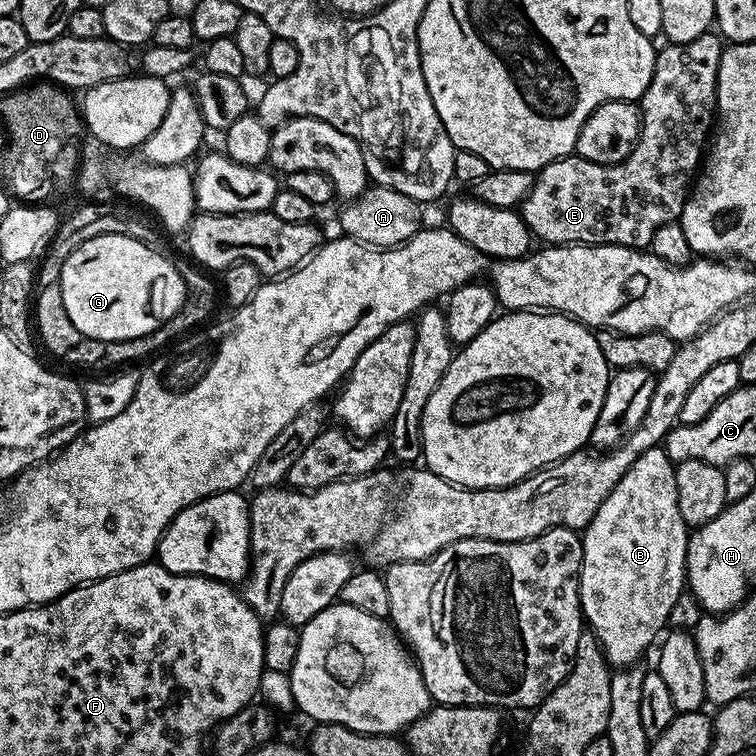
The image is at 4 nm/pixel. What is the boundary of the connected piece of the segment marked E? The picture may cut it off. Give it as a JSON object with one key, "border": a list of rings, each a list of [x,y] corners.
{"border":[[[707,31],[694,38],[694,42],[670,42],[656,53],[652,81],[638,101],[641,111],[638,142],[622,163],[599,164],[573,154],[550,162],[535,173],[530,194],[522,205],[522,215],[529,232],[537,241],[548,246],[617,244],[644,250],[651,245],[659,228],[679,221],[694,177],[701,167],[706,141],[716,116],[716,83],[721,51],[721,37]]]}

